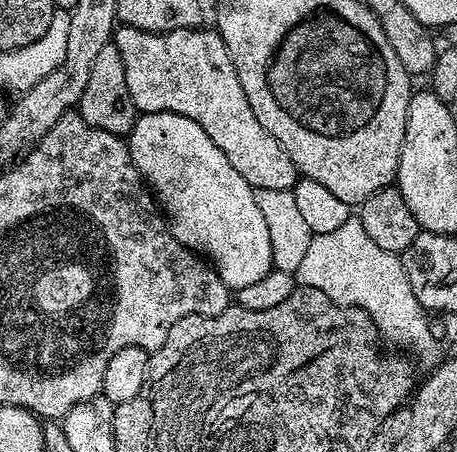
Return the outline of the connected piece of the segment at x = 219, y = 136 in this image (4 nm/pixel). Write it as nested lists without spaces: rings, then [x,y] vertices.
[[[121,26],[114,31],[111,43],[122,54],[127,87],[138,113],[174,112],[183,114],[183,118],[191,118],[191,122],[199,122],[199,126],[207,130],[207,138],[211,138],[211,142],[215,142],[215,146],[227,154],[227,162],[231,162],[231,166],[243,174],[253,189],[290,190],[296,184],[299,179],[297,168],[279,142],[275,142],[275,138],[271,138],[271,134],[259,126],[259,118],[255,118],[255,110],[251,110],[247,94],[243,94],[243,86],[239,86],[239,74],[235,74],[231,54],[216,30],[202,26],[170,32],[144,32]]]

